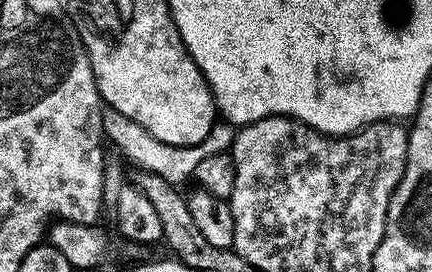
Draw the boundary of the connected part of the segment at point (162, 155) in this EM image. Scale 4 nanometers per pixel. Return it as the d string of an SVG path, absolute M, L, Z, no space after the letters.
M107 107L102 110L101 129L102 136L109 140L122 152L119 152L132 166L142 171L155 173L169 184L180 186L192 178L193 173L200 161L206 157L214 156L215 153L228 152L233 145L236 130L222 121L214 122L211 132L197 146L173 146L151 137L142 126L131 118L124 117L117 110Z

